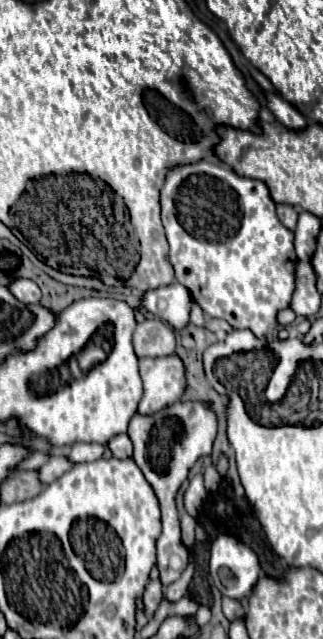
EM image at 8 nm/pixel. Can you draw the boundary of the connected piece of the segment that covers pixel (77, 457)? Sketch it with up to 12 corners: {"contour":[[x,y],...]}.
{"contour":[[75,443],[67,459],[71,463],[95,461],[103,445]]}

